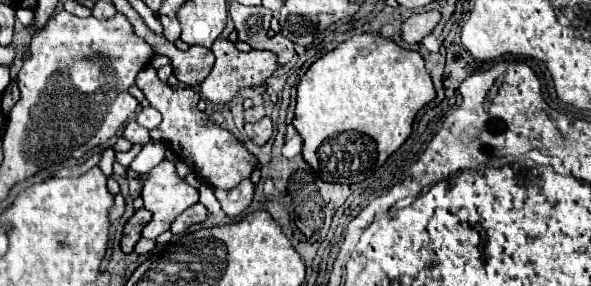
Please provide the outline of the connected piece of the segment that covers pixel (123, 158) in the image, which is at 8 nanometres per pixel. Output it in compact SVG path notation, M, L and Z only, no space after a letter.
M135 144L128 152L116 152L115 159L124 167L129 167L130 163L134 160L135 156L141 151L142 145Z

